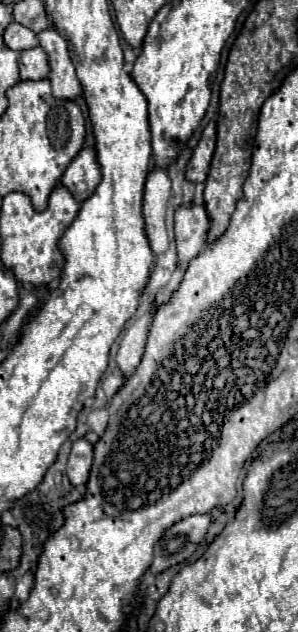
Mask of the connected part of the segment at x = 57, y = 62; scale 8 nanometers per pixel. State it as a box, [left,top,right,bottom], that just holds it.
[39,28,81,98]

